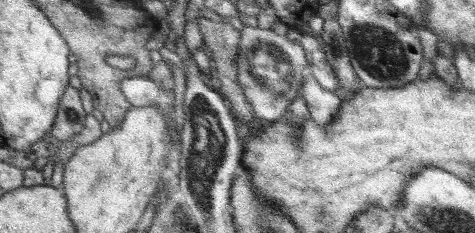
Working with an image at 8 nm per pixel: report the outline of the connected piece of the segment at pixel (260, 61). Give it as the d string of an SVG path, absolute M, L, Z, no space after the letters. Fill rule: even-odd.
M244 25L240 30L239 54L235 57L235 67L239 71L237 81L247 97L253 113L266 121L281 120L294 103L295 96L305 80L309 59L300 42L286 36L277 35L272 29L261 29Z

